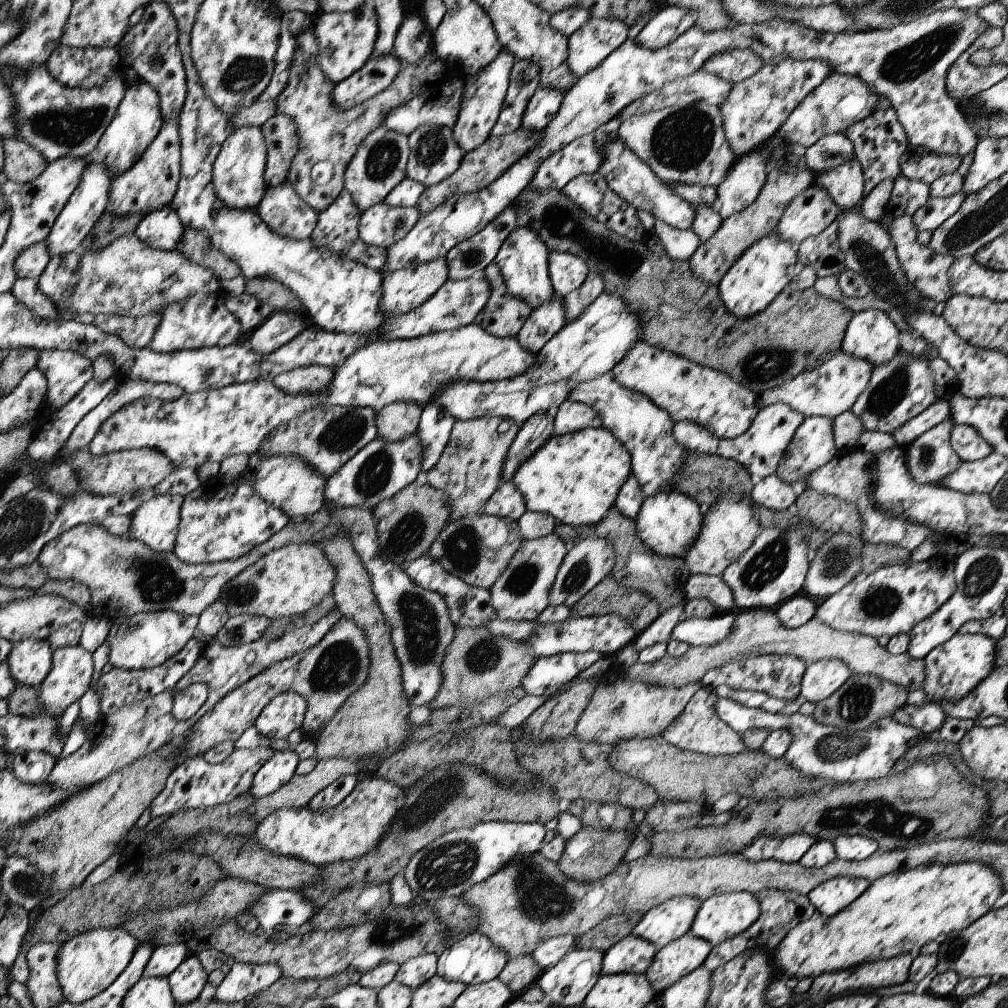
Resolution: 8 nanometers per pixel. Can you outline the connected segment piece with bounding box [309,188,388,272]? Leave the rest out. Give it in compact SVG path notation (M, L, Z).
M344 188L337 200L334 201L328 209L324 210L324 212L319 212L316 226L309 239L312 240L312 244L314 244L318 250L336 252L336 254L340 254L342 258L356 260L356 262L362 263L372 270L382 270L382 272L384 272L388 251L384 247L366 244L361 238L361 213L362 210L357 206L356 200L354 200L352 195Z

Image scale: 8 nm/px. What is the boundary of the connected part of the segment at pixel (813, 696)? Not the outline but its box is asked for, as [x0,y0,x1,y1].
[801,660,852,703]

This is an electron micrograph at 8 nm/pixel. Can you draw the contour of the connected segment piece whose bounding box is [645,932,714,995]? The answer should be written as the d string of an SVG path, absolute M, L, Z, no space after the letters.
M691 932L663 946L656 952L645 974L650 986L659 995L702 966L712 950L714 946L708 940L698 938Z

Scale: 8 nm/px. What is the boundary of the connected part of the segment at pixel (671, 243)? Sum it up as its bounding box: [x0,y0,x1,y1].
[654,218,700,260]

